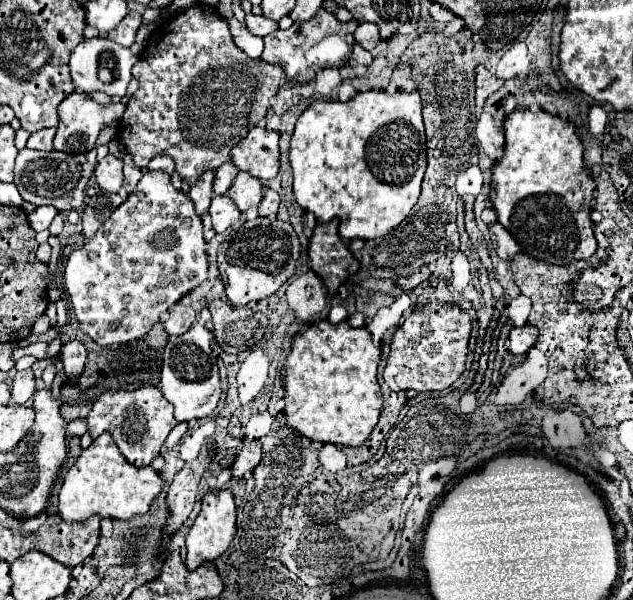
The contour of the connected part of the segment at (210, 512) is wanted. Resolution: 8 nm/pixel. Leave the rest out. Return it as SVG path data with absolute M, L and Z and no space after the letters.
M221 490L217 494L205 494L203 496L203 506L201 512L197 516L197 520L193 522L189 534L187 534L187 560L185 566L189 570L199 568L205 562L215 562L231 544L233 536L235 536L235 502L233 502L233 494L229 490Z

